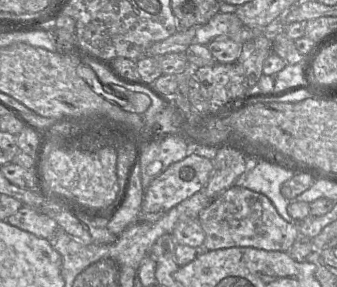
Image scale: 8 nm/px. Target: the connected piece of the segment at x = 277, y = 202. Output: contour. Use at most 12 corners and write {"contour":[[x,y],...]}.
{"contour":[[266,162],[248,165],[235,185],[265,195],[284,220],[281,193],[290,171]]}

